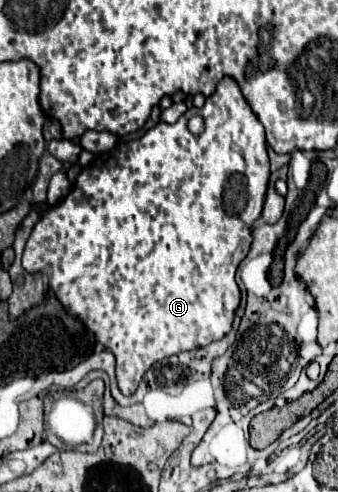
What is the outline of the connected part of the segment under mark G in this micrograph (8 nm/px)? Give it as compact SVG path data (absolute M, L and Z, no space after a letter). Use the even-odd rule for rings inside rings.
M230 76L222 78L216 92L210 98L206 98L206 104L202 108L190 108L190 110L196 110L196 114L200 114L206 124L206 130L196 138L188 130L188 120L190 120L192 112L184 112L178 118L178 122L174 122L174 124L158 122L142 138L124 142L124 144L116 146L114 150L96 156L82 170L82 174L78 176L76 186L70 190L70 194L60 204L56 204L52 210L48 210L42 216L42 220L34 226L34 230L26 242L24 256L22 256L22 266L28 272L40 272L40 274L48 276L48 286L56 294L56 298L62 302L62 306L72 316L78 316L86 324L86 328L96 334L96 340L100 344L104 344L108 350L114 352L118 388L124 396L132 396L136 392L142 376L154 362L158 362L166 356L184 352L184 350L208 346L210 342L220 340L230 332L232 322L234 322L234 312L238 310L238 304L240 304L240 288L234 280L234 274L236 274L238 264L248 254L248 248L252 244L250 226L260 216L264 196L266 196L266 186L268 186L268 178L270 178L270 162L268 162L268 152L266 152L264 126L258 120L258 116L250 110L250 104L246 102L246 98L242 98L242 92L238 90L238 82L234 82L234 78L230 78ZM228 192L236 194L236 210L234 210L234 206L228 206L228 200L226 200Z

